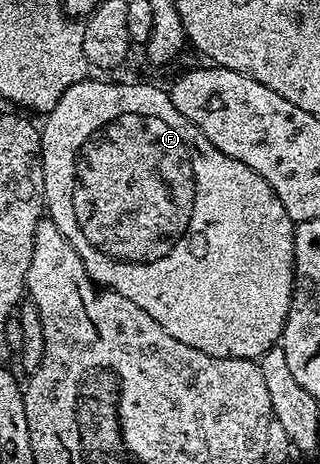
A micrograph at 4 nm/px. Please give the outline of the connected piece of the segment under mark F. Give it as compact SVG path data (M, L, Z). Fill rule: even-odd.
M87 79L68 87L56 107L45 114L44 121L46 126L43 124L40 129L46 192L44 209L64 239L72 243L95 285L113 289L115 293L124 295L124 299L132 299L132 303L136 303L140 311L148 311L148 315L152 315L152 319L156 319L172 339L180 339L180 343L188 343L188 347L196 347L196 351L204 351L204 355L253 361L281 342L294 290L296 222L288 215L284 203L280 203L276 191L272 191L272 187L268 187L252 167L244 167L240 159L224 155L224 151L217 149L196 123L184 119L184 115L176 111L176 103L172 103L169 92L154 85L121 85L118 81Z

